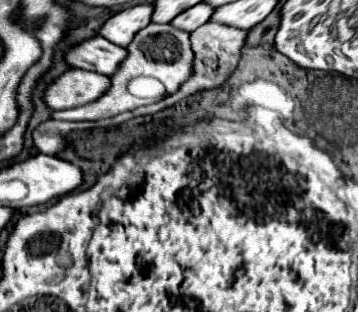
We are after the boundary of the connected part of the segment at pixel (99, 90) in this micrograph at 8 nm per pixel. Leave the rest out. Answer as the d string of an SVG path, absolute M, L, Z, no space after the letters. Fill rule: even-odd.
M70 69L62 77L58 77L44 93L44 99L50 109L72 109L94 99L102 97L110 89L110 77L98 75L94 71Z

